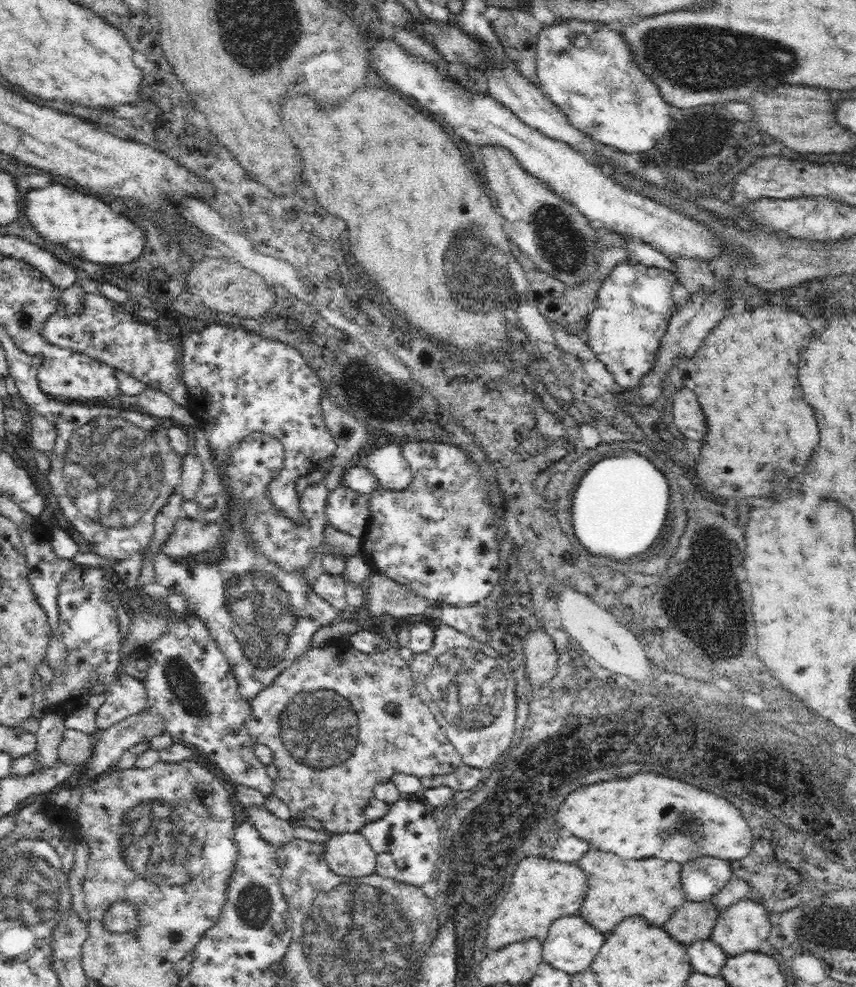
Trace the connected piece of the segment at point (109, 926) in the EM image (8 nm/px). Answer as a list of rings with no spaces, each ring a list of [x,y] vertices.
[[[128,900],[115,901],[103,915],[103,927],[111,933],[124,934],[128,930],[138,930],[142,915],[138,904]]]

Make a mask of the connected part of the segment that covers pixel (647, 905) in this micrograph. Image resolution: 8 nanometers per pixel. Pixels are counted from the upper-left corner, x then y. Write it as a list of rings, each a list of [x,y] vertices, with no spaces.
[[[584,852],[578,868],[586,876],[588,894],[578,914],[598,932],[610,932],[618,922],[630,916],[642,916],[652,926],[662,926],[682,902],[680,866],[676,862],[648,860],[620,860],[614,854]]]

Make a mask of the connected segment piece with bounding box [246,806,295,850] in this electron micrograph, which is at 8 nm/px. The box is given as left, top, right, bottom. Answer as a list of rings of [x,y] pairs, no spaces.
[[[264,806],[262,808],[248,808],[246,812],[248,818],[252,819],[254,825],[258,827],[264,840],[274,845],[277,850],[288,846],[294,840],[294,825],[291,821],[278,820]]]

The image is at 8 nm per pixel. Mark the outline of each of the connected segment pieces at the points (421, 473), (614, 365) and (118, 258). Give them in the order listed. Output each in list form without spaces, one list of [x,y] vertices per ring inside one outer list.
[[[416,442],[416,446],[408,446],[404,444],[401,448],[401,455],[404,457],[405,464],[409,466],[412,473],[411,481],[408,488],[399,491],[390,491],[382,488],[375,488],[367,496],[367,505],[369,510],[369,519],[367,520],[366,530],[364,530],[363,540],[360,552],[371,563],[373,569],[381,572],[384,576],[392,578],[400,584],[412,587],[414,592],[426,596],[432,605],[442,602],[443,604],[454,606],[474,606],[483,598],[486,598],[498,584],[498,542],[496,541],[496,526],[494,525],[494,516],[492,515],[493,506],[490,505],[488,496],[488,483],[486,483],[480,473],[478,467],[472,463],[472,460],[466,456],[466,452],[460,452],[456,446],[448,446],[448,444],[438,444],[438,442]]]
[[[627,260],[616,265],[608,277],[598,290],[596,308],[588,320],[589,345],[596,356],[608,366],[613,380],[620,386],[632,388],[653,367],[660,339],[667,333],[668,325],[678,312],[679,305],[674,302],[674,286],[680,282],[679,273]]]
[[[60,184],[30,190],[24,196],[24,216],[32,230],[46,242],[70,250],[74,256],[94,264],[132,262],[142,248],[142,234],[130,222],[114,216],[106,204],[94,196],[82,196]]]

